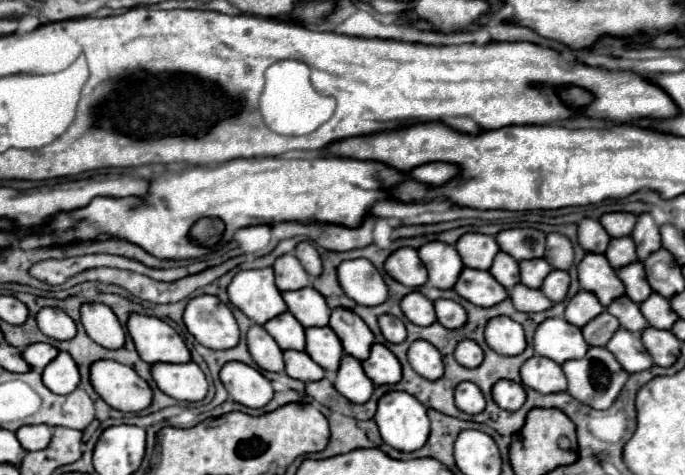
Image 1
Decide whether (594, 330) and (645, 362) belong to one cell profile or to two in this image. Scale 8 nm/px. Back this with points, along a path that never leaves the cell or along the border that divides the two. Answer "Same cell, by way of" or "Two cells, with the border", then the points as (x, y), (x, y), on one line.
Two cells, with the border (605, 347), (605, 345), (607, 345), (607, 343), (611, 340), (611, 337), (613, 337), (613, 335), (615, 334), (615, 331), (618, 331), (620, 327)

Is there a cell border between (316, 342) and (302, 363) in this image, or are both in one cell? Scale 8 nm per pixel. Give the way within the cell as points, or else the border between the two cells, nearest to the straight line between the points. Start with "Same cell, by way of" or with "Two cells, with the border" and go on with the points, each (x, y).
Two cells, with the border (305, 350), (309, 357), (323, 367), (329, 375)

